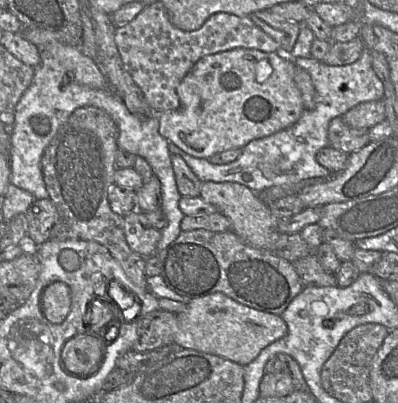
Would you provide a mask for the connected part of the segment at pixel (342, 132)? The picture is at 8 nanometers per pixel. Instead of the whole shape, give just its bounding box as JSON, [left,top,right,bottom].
[328,116,369,154]

